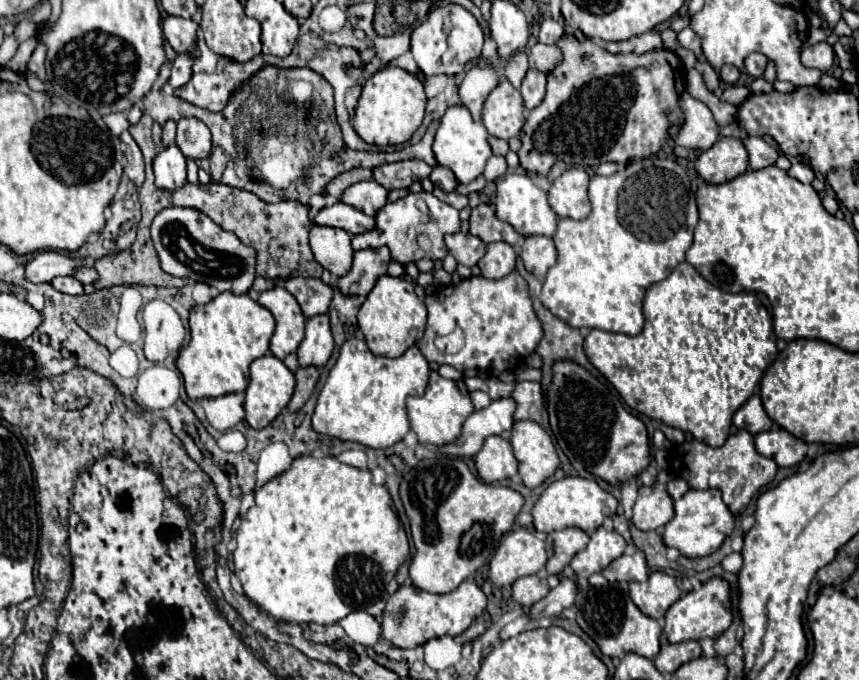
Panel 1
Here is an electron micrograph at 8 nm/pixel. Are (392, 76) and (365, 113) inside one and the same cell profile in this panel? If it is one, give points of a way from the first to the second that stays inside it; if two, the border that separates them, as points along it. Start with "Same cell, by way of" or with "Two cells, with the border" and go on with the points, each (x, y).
Same cell, by way of (370, 111)

